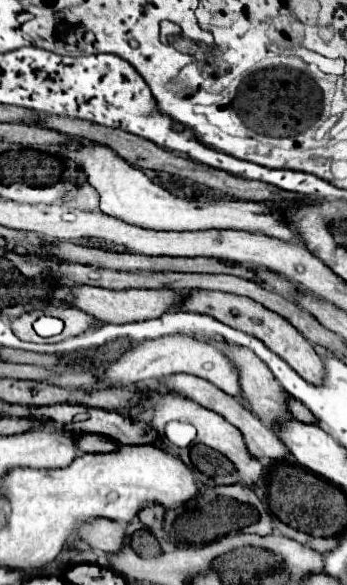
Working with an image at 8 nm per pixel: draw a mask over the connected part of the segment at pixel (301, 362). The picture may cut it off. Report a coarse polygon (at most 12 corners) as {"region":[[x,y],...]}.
{"region":[[195,290],[181,304],[257,336],[311,384],[323,362],[283,316],[247,296]]}

